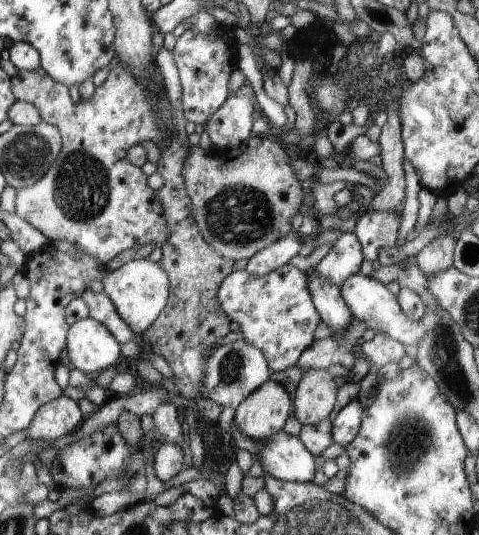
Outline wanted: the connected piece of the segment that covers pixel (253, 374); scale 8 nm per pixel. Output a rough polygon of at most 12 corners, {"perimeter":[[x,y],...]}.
{"perimeter":[[241,336],[208,357],[199,399],[235,409],[271,375],[263,351]]}

